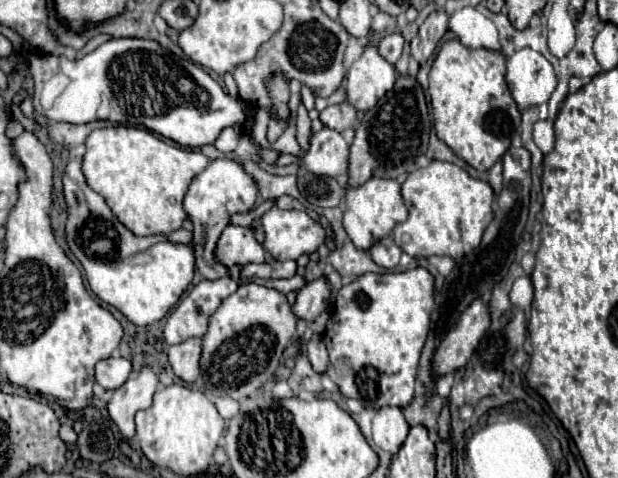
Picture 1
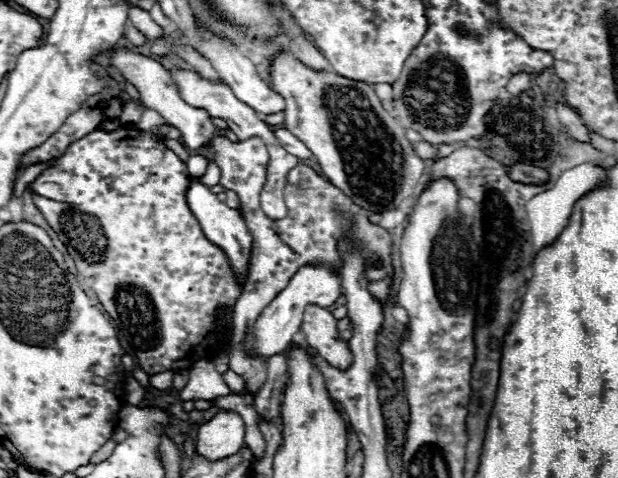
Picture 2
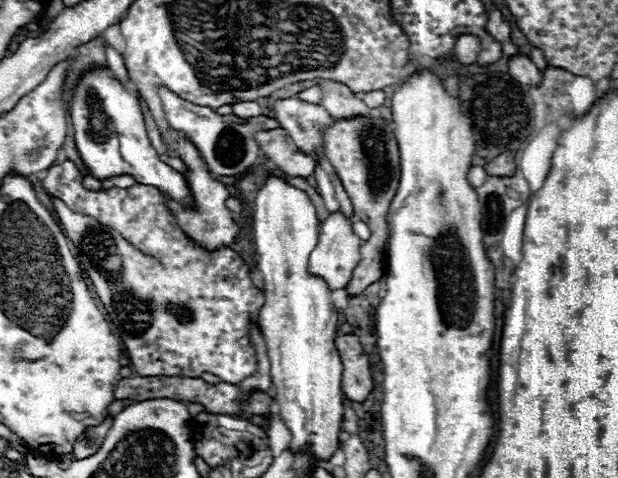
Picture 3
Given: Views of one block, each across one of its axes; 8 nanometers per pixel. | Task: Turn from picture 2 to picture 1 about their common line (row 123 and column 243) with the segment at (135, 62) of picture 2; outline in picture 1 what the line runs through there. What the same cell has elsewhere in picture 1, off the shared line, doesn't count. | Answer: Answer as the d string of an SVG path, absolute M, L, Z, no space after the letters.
M216 158L212 160L206 170L194 176L188 194L184 198L184 210L188 218L194 222L194 252L196 252L196 264L204 278L222 278L226 276L226 268L220 262L214 262L214 246L222 234L222 230L228 226L228 218L236 212L248 212L254 208L258 196L258 184L256 180L244 170L244 166L232 158Z

